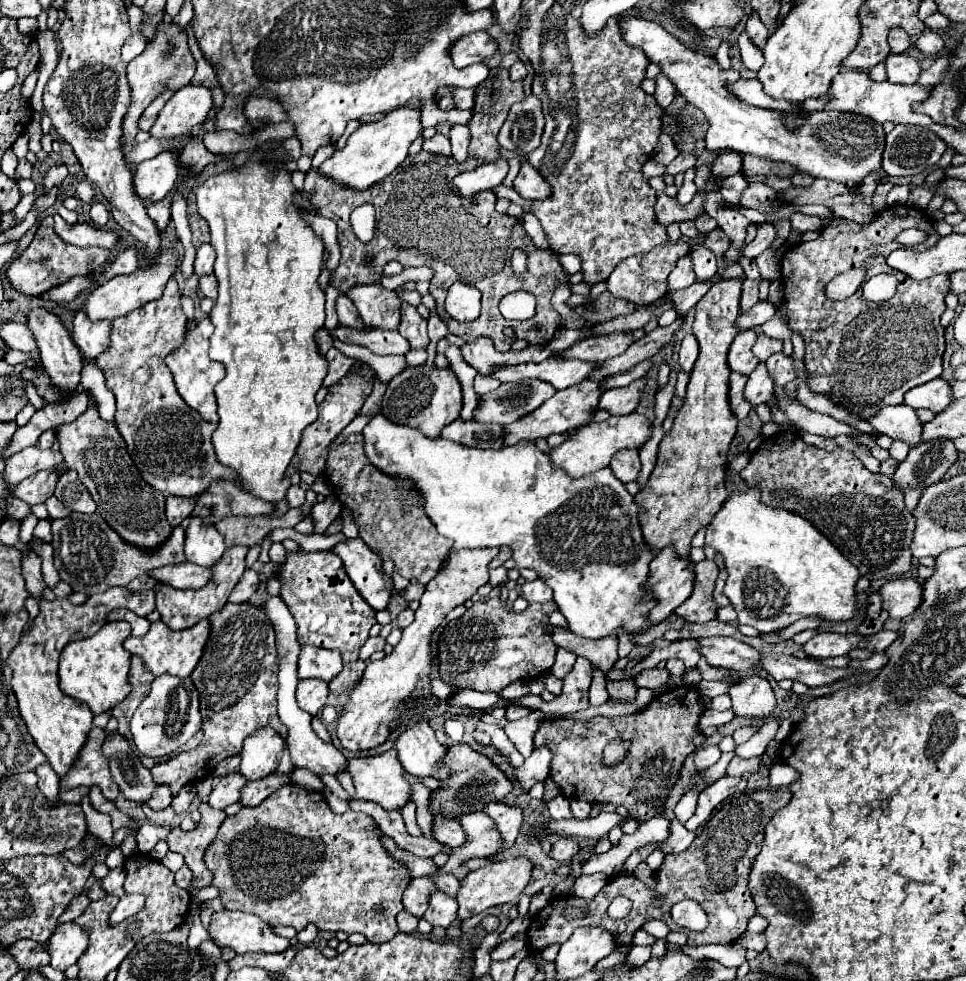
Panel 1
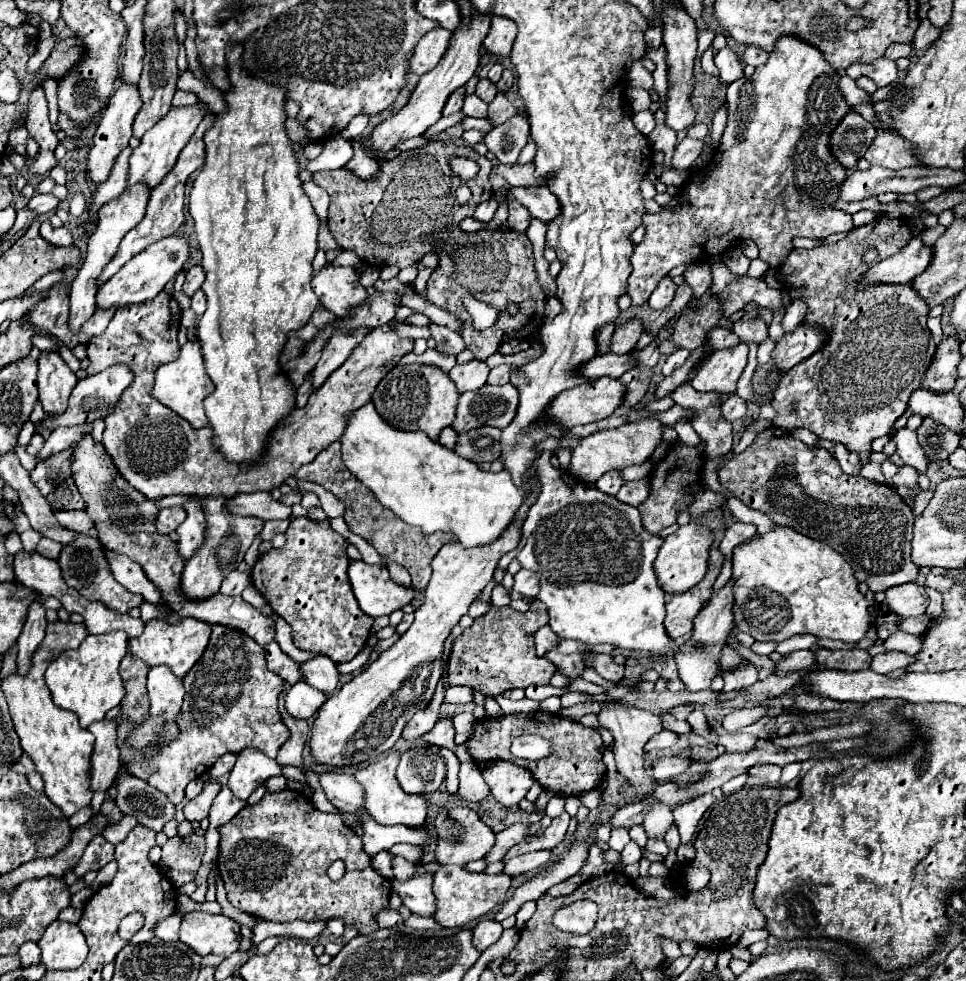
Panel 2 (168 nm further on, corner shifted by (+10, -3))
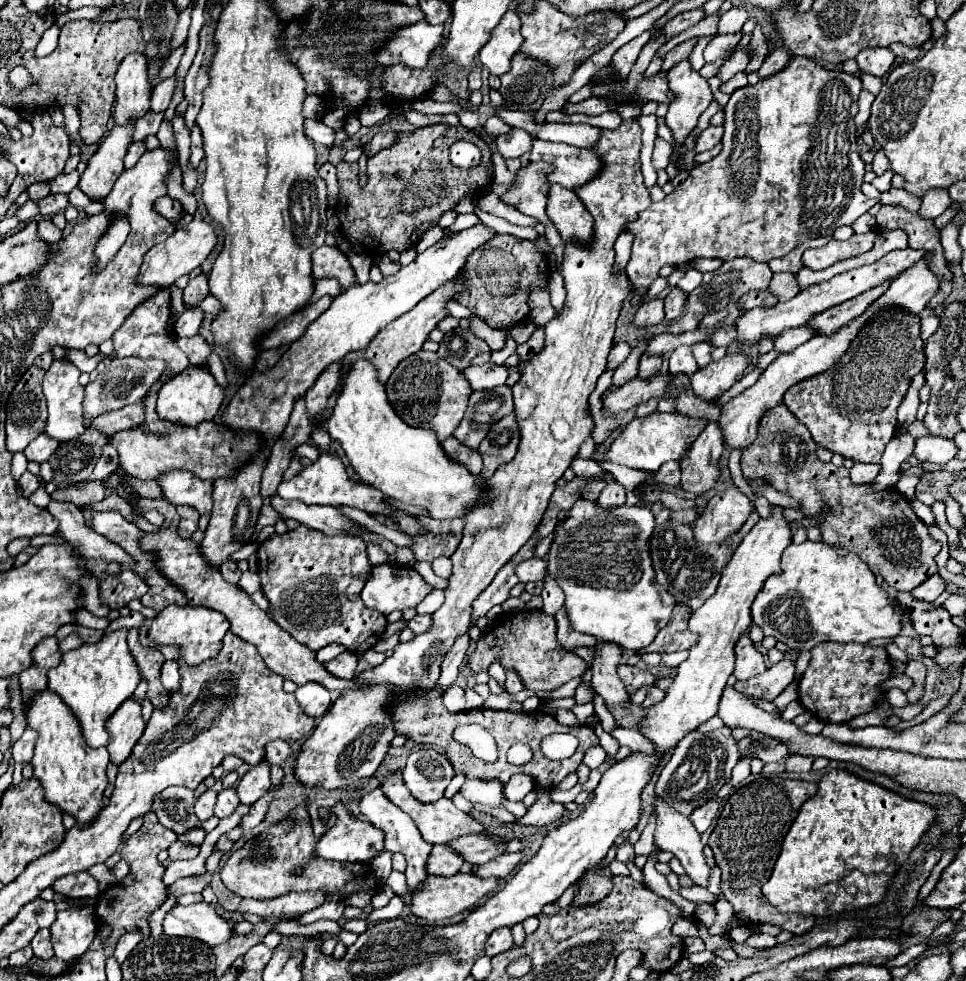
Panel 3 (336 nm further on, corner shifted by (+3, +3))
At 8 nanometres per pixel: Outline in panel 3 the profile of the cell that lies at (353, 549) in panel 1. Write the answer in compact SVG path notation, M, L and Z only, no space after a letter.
M382 564L374 566L370 580L362 590L362 602L382 614L416 608L432 586L412 566Z

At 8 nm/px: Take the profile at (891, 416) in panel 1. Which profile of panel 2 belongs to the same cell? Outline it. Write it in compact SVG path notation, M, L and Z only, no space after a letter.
M905 426L905 428L899 428L899 430L891 436L891 440L893 440L895 446L897 446L897 456L899 456L905 464L917 468L920 475L925 476L927 458L925 458L925 454L923 454L923 448L921 448L919 442L917 442L917 434Z

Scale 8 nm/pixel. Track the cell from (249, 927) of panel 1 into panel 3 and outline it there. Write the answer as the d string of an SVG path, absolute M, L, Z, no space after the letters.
M206 902L190 906L174 906L162 922L164 934L198 938L210 946L218 946L232 936L232 926L222 920Z

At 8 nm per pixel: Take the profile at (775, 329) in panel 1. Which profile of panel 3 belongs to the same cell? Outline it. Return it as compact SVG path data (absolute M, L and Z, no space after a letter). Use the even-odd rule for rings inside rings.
M744 256L744 258L734 258L730 262L724 262L718 270L704 274L702 284L692 294L688 294L688 308L686 308L686 312L682 314L682 318L678 318L676 322L672 322L668 326L666 334L682 334L682 332L696 330L700 320L706 314L710 314L714 310L720 310L720 308L726 308L732 302L738 302L740 296L744 296L750 290L766 290L768 284L770 284L770 278L772 278L772 272L770 272L768 264L756 262L752 258ZM704 302L708 302L708 306Z

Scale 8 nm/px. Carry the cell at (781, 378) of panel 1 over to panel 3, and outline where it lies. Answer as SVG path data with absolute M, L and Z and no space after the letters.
M882 282L880 286L876 286L872 290L866 290L864 294L858 294L856 298L850 298L848 302L844 302L840 306L834 306L834 308L828 308L826 312L822 312L822 314L816 314L808 324L814 326L818 330L818 334L834 334L844 324L848 324L850 320L864 314L864 310L874 300L878 300L888 290L888 286L890 286L890 282Z

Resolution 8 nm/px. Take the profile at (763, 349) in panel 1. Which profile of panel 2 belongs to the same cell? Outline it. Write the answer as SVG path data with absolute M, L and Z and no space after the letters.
M759 318L757 320L737 320L733 324L733 330L739 336L739 340L745 344L755 342L759 346L767 340L767 324Z

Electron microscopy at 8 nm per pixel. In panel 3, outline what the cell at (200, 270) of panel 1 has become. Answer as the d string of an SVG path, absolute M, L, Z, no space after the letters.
M200 274L200 276L196 276L194 280L190 280L190 284L184 288L182 300L184 300L186 308L194 308L194 306L198 306L208 294L210 294L210 290L208 290L208 280L206 280L204 274Z

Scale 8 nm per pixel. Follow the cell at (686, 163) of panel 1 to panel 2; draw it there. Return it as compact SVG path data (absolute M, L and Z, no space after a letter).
M683 138L681 144L677 144L673 154L673 168L675 170L687 170L693 166L693 162L699 158L703 150L703 140L691 140Z

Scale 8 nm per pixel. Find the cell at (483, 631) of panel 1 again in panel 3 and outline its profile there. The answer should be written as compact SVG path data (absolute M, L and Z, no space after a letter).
M524 610L516 614L504 614L490 632L484 632L478 640L476 652L470 658L474 672L488 670L488 666L500 658L504 670L516 670L524 686L532 692L552 692L572 678L584 676L588 662L572 652L564 650L556 642L556 620L554 616L538 610Z

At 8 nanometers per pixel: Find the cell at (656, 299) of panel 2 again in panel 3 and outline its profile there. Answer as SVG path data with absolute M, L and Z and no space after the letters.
M672 288L668 292L668 296L666 296L666 306L664 306L666 320L672 322L672 320L680 318L680 314L684 312L684 304L686 304L686 294L682 290L678 290L678 288Z

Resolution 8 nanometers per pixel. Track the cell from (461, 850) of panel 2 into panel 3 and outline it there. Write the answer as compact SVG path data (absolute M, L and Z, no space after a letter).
M438 844L432 848L428 856L428 874L432 876L452 876L460 870L464 860L452 852L446 844Z

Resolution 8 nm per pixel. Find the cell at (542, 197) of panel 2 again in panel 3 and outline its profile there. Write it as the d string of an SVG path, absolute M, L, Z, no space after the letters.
M558 184L550 186L546 214L562 236L562 242L588 244L594 238L594 218L588 214L580 198Z

